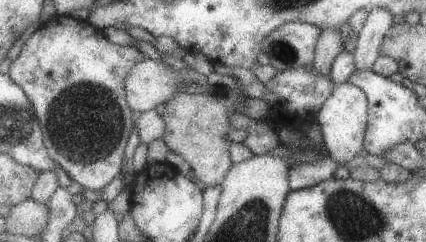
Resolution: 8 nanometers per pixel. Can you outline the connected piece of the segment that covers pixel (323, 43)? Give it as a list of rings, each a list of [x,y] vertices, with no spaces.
[[[321,31],[311,70],[318,77],[328,77],[334,60],[345,50],[340,31]]]

